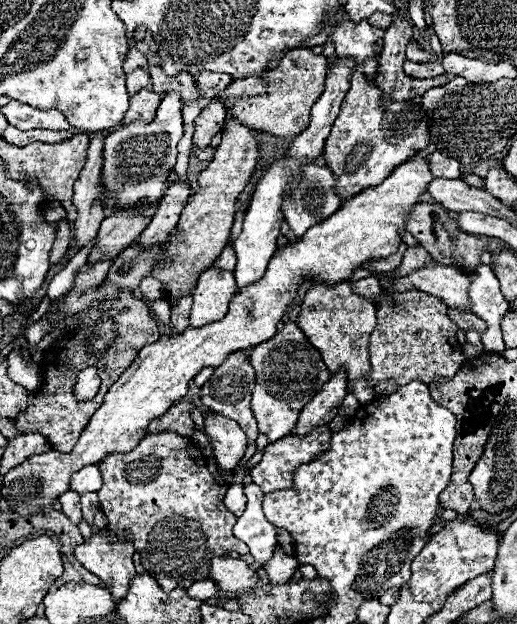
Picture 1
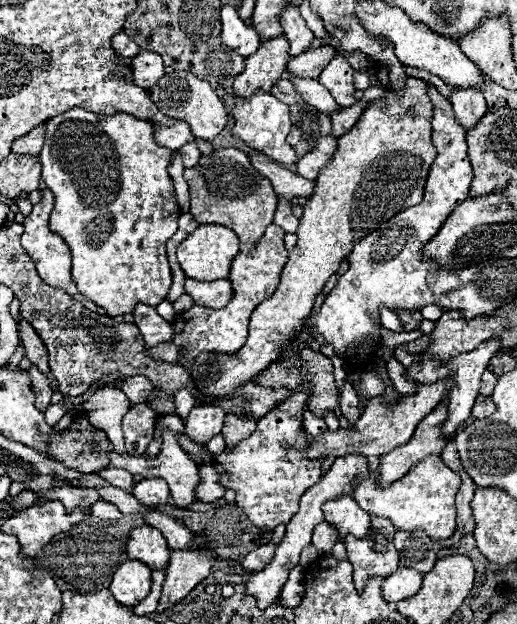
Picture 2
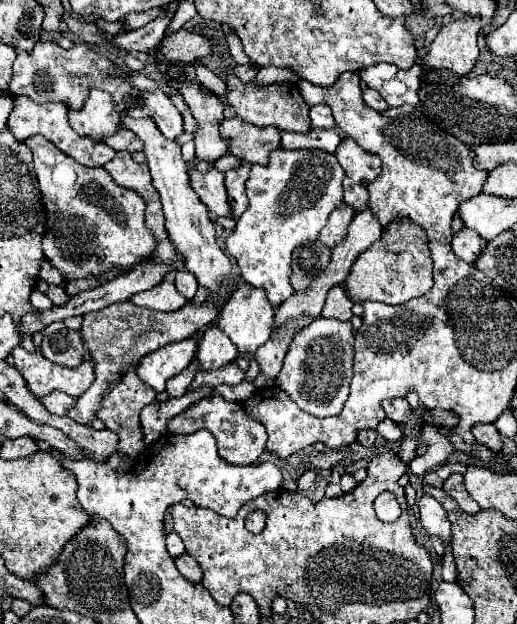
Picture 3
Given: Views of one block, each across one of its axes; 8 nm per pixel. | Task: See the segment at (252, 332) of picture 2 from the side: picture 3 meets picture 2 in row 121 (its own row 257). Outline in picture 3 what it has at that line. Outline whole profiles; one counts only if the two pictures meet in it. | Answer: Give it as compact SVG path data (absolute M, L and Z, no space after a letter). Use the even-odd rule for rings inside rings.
M412 220L392 222L382 238L372 244L354 262L344 290L352 300L374 300L384 304L404 304L412 298L426 294L432 288L432 256L428 250L428 238L424 228Z

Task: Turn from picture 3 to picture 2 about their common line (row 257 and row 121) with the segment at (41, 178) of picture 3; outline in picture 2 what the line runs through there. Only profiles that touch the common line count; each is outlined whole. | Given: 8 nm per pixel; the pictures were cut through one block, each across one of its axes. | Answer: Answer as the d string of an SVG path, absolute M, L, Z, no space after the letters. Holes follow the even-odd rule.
M70 108L46 120L44 148L38 154L42 180L54 192L54 208L48 218L50 232L66 240L72 250L72 278L78 290L106 308L110 316L130 314L136 304L158 306L166 300L172 284L166 260L166 242L178 228L180 206L168 166L172 150L154 140L154 124L130 114L94 114L84 108Z

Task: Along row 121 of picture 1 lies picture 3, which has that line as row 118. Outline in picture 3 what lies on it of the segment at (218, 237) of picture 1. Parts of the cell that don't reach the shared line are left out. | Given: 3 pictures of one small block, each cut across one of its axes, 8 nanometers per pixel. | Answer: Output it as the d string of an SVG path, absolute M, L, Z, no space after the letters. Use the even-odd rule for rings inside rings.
M236 116L222 122L220 134L230 140L230 152L248 164L268 164L270 152L280 148L278 128L252 126Z

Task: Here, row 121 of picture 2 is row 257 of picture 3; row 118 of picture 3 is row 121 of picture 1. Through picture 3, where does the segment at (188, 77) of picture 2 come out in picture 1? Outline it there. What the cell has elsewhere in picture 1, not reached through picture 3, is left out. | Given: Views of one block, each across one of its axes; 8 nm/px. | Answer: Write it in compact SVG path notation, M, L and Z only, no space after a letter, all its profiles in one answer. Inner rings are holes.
M140 90L138 94L130 96L130 108L122 120L124 126L132 124L132 122L152 122L156 116L156 108L162 100L162 94L158 92L150 92L150 90Z

